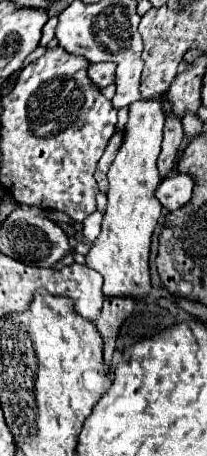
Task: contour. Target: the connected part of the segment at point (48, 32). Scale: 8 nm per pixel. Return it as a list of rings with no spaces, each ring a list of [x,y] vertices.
[[[49,18],[47,24],[43,26],[43,36],[41,36],[41,46],[47,46],[53,38],[55,38],[55,26],[57,26],[57,18]]]

